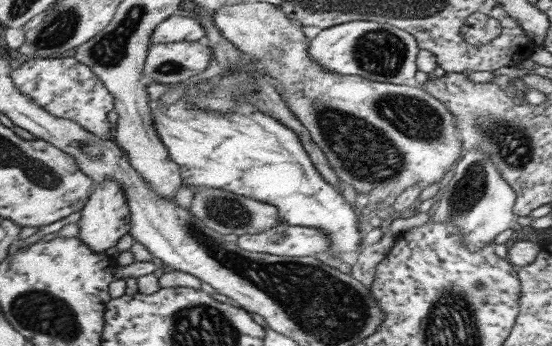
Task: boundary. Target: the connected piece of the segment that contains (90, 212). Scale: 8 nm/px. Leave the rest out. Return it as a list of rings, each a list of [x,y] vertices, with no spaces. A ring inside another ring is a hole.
[[[112,179],[106,183],[96,184],[93,194],[81,211],[81,217],[77,224],[80,227],[79,237],[89,244],[94,252],[104,253],[104,250],[116,246],[118,240],[129,234],[133,227],[132,211],[122,183]]]

